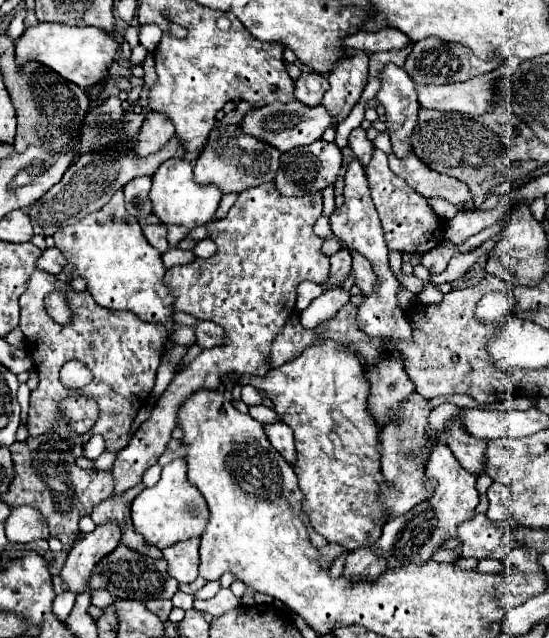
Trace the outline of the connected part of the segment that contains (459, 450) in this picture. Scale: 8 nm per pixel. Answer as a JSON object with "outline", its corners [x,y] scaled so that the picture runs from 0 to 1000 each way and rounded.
{"outline":[[[820,666],[816,676],[816,701],[823,704],[834,726],[852,735],[863,745],[874,745],[885,738],[885,691],[871,691],[867,685],[856,685],[849,676],[842,676],[838,666]]]}

